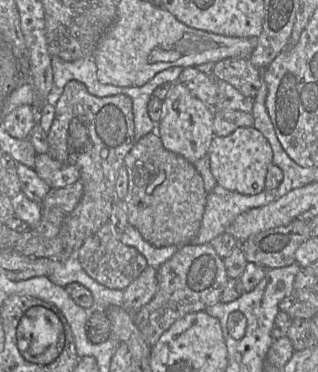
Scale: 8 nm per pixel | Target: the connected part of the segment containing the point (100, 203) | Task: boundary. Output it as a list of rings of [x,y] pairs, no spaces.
[[[80,81],[68,82],[55,106],[55,116],[48,132],[48,154],[55,160],[74,164],[78,167],[83,185],[83,195],[77,206],[66,215],[60,230],[64,242],[65,256],[76,256],[83,242],[90,235],[97,232],[109,220],[112,207],[116,202],[115,182],[117,173],[129,151],[135,145],[135,126],[133,114],[133,101],[124,94],[108,97],[96,97],[90,94],[87,87]]]

